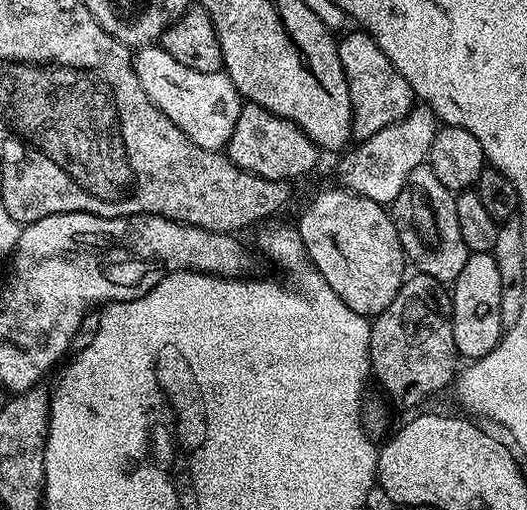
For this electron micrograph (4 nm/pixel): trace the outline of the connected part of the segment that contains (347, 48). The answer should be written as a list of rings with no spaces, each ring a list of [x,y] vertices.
[[[347,31],[338,40],[338,53],[340,54],[340,66],[344,66],[350,101],[354,107],[352,136],[355,141],[359,142],[372,138],[377,131],[386,126],[392,126],[397,120],[404,120],[405,116],[415,107],[416,97],[408,86],[404,74],[400,74],[396,66],[392,66],[388,54],[380,50],[376,41],[366,32],[353,31]]]

